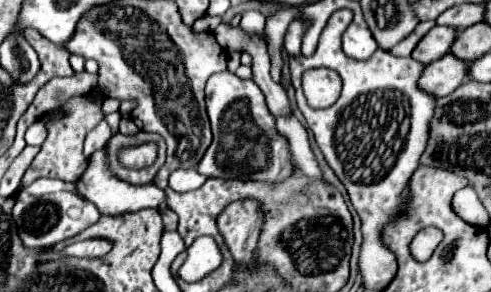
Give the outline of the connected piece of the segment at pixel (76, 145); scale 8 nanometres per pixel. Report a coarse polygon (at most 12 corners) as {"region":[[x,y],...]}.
{"region":[[75,97],[49,123],[23,175],[75,183],[85,173],[85,135],[103,119],[101,101]]}

